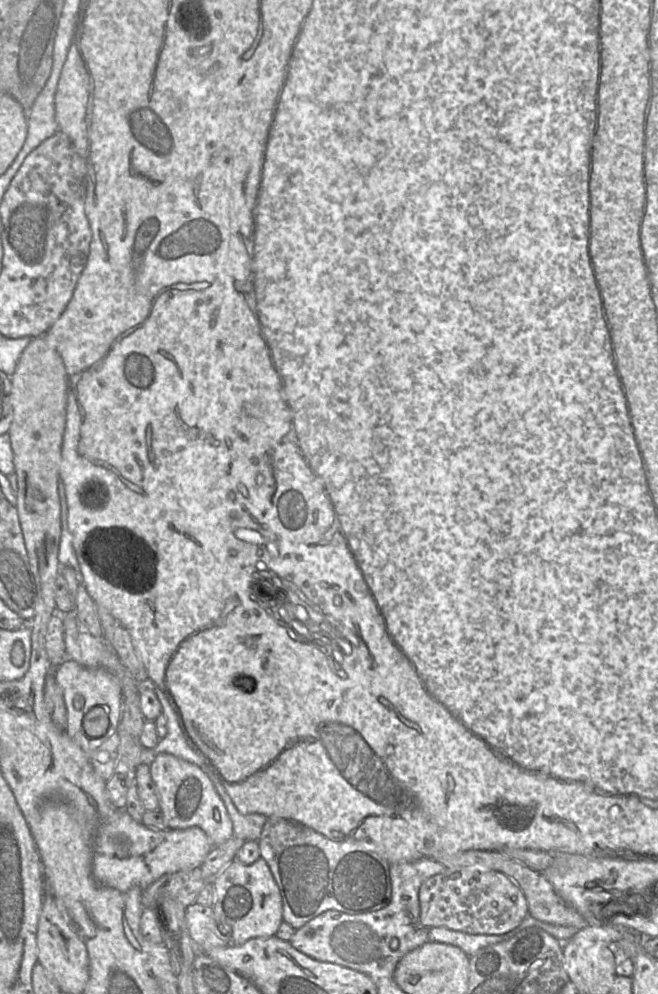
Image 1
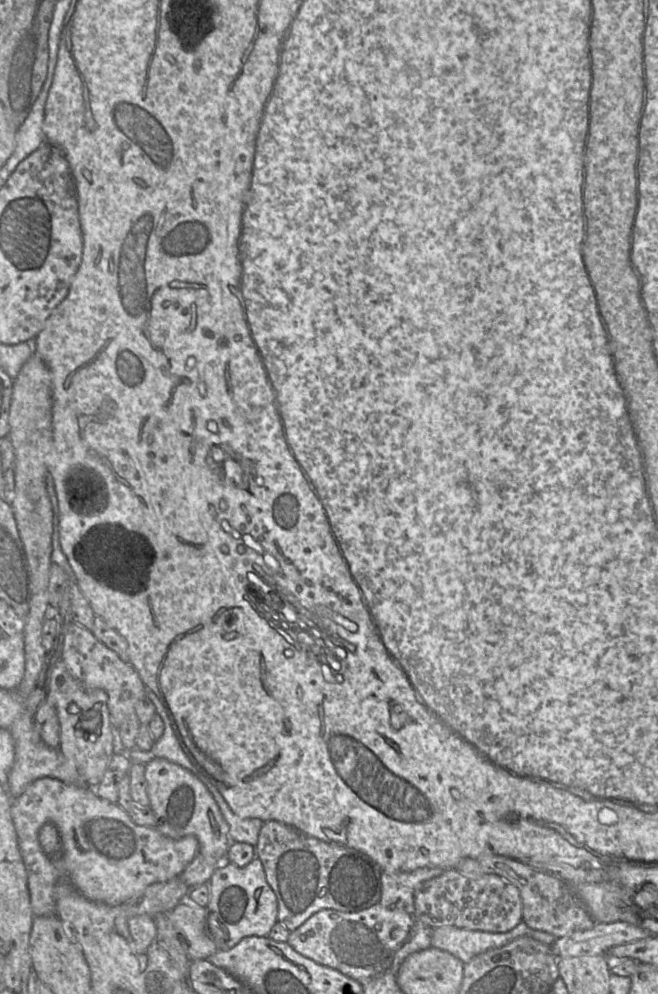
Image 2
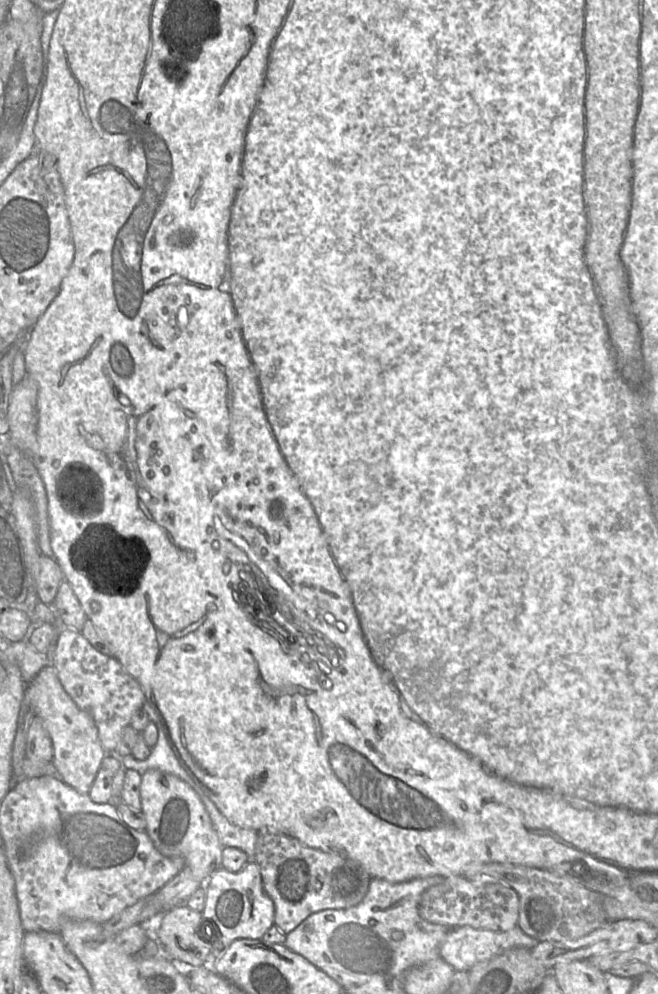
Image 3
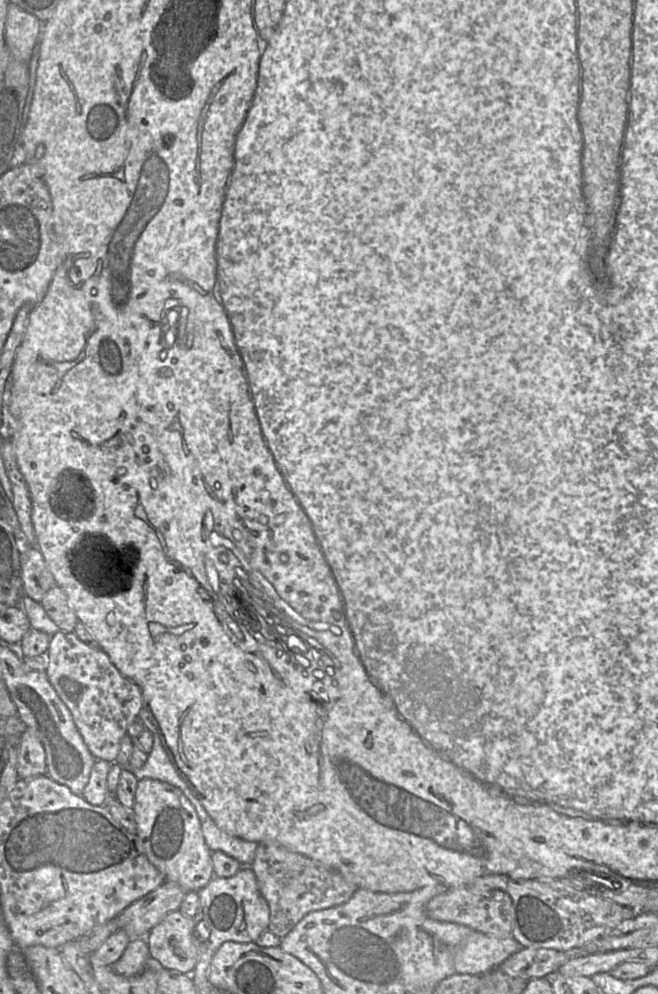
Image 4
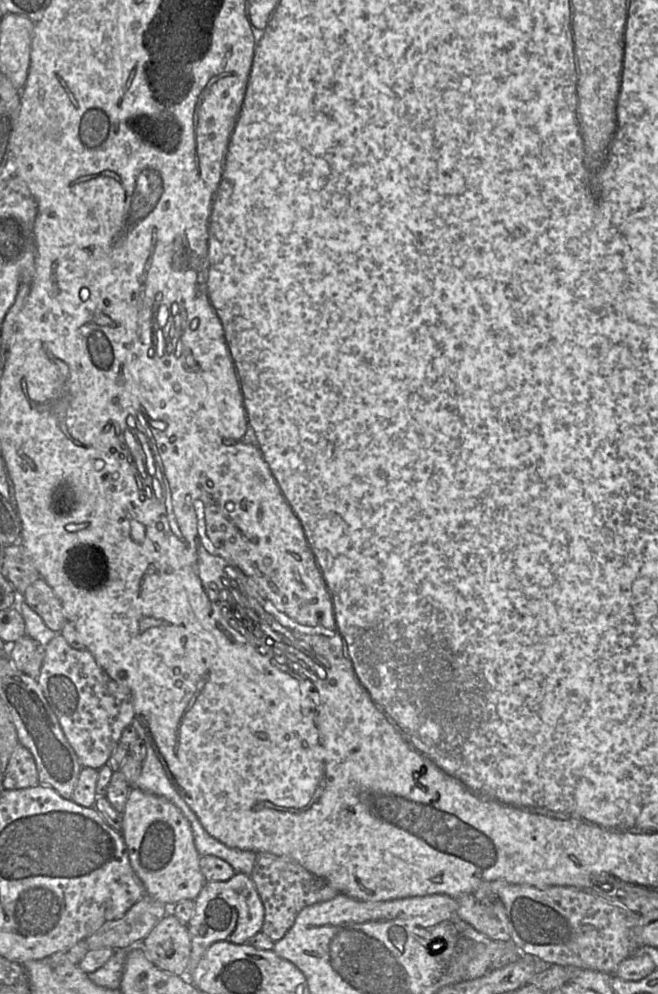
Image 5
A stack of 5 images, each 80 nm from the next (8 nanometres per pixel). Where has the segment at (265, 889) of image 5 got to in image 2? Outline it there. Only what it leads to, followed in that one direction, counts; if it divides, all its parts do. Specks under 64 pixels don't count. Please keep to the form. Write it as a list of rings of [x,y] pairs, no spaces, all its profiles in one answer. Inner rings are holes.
[[[263,823],[255,845],[266,881],[277,898],[277,922],[289,932],[323,909],[357,912],[381,899],[382,868],[368,855],[346,846],[324,842],[284,823]]]

